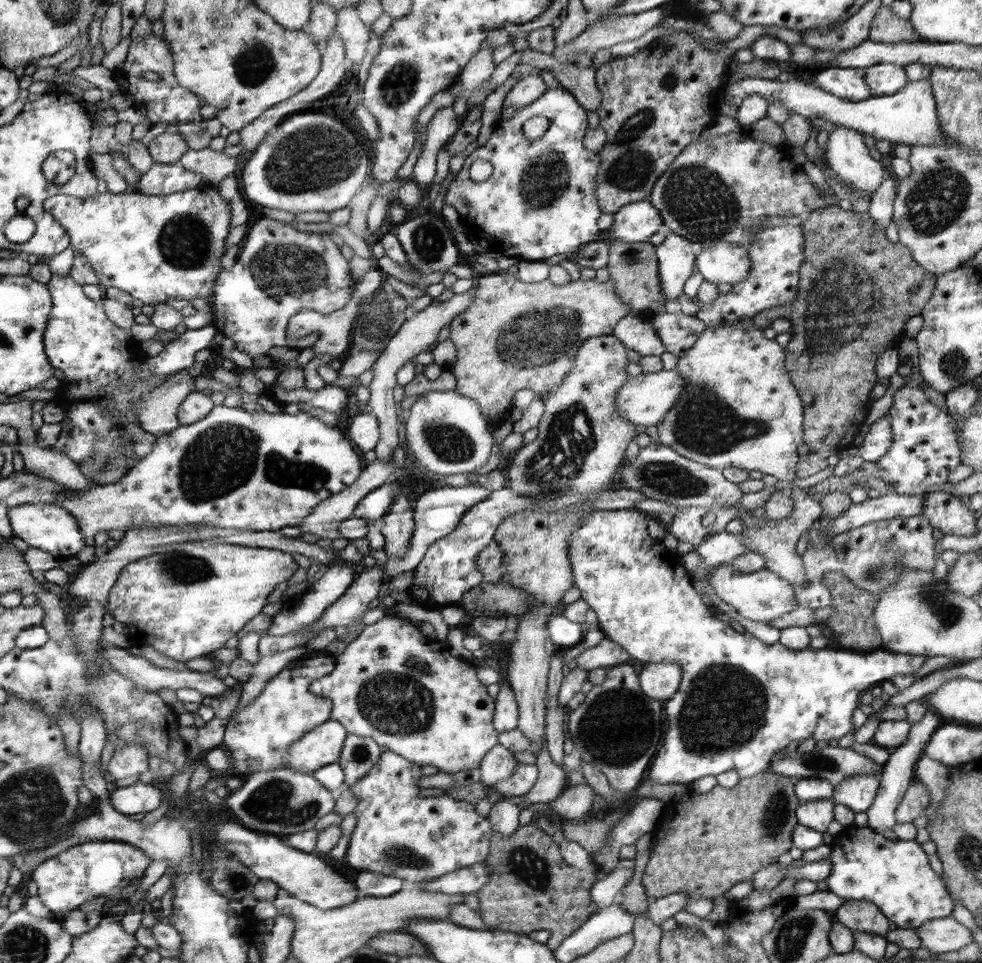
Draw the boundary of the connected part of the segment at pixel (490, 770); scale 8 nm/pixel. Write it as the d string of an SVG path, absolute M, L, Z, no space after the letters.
M498 743L481 760L480 781L493 787L496 783L514 775L518 765L519 761L514 757L514 753Z

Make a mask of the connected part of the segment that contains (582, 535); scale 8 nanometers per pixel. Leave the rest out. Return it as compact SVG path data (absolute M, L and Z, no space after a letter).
M634 509L628 510L595 510L591 514L587 514L581 520L581 526L577 526L577 530L571 536L569 542L569 557L572 560L572 568L576 576L575 586L580 589L581 599L588 603L589 608L592 608L597 614L599 627L609 640L620 644L624 650L628 651L631 659L640 662L646 662L647 665L654 662L676 662L676 665L682 669L684 678L680 682L680 690L675 696L668 699L664 704L664 712L668 716L668 733L664 739L663 747L656 755L655 762L652 763L649 778L652 781L660 784L688 785L694 783L704 776L718 776L729 770L735 770L740 776L740 779L751 778L760 773L769 770L769 764L777 752L783 750L794 740L798 742L807 738L814 740L829 740L832 743L840 740L848 733L855 730L854 715L856 708L860 706L858 698L860 697L860 688L862 692L868 690L870 686L874 686L876 682L890 681L894 674L912 674L918 669L922 669L924 662L928 661L928 656L920 656L920 654L898 654L898 652L888 652L881 648L874 652L857 653L842 649L835 649L829 646L822 650L792 650L786 648L780 642L776 644L766 644L754 637L750 633L740 633L733 629L728 623L714 616L710 611L711 607L704 604L700 593L694 589L692 574L682 564L681 556L672 554L670 550L664 548L662 542L656 542L654 538L650 538L648 534L648 518L644 513Z

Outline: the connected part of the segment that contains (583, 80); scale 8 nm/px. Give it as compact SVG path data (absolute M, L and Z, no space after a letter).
M528 49L522 53L520 63L529 64L551 72L559 84L567 88L586 110L596 111L601 107L602 93L595 81L594 67L582 68L571 63L562 63L552 54Z

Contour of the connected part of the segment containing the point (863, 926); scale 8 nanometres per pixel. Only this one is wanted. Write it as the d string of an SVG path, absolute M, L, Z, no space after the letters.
M867 900L844 901L833 914L835 921L846 926L852 933L861 931L885 937L890 932L888 917Z

